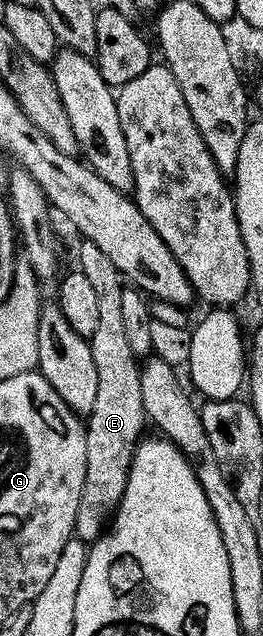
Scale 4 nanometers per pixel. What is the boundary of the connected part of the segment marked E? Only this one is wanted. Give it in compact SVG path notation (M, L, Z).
M83 241L81 245L77 265L88 276L88 280L92 280L92 285L100 296L100 325L88 339L92 348L92 360L96 360L96 404L92 404L85 419L88 456L84 488L80 492L80 508L74 525L77 537L90 544L103 533L126 494L130 465L135 449L144 437L142 425L147 425L148 419L140 392L140 362L132 348L128 348L124 316L120 314L123 275L118 273L116 264L112 264L112 260L96 244Z

